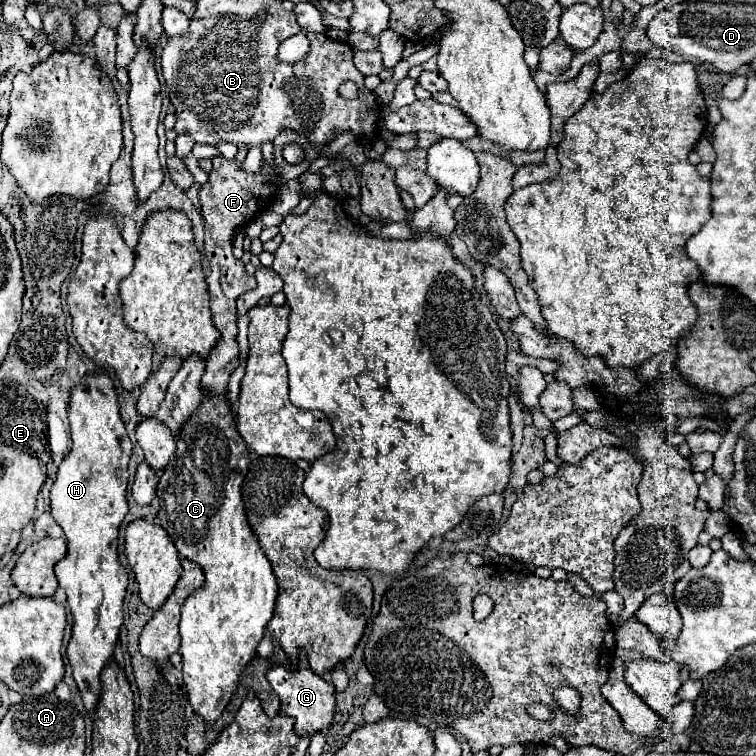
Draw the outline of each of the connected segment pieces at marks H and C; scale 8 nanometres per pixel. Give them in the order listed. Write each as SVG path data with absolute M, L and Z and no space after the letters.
M88 375L80 381L80 385L72 389L68 419L70 419L72 449L68 457L60 463L58 477L50 489L52 517L64 529L68 551L66 557L54 565L54 573L58 577L60 587L68 595L68 607L74 617L72 637L66 647L66 657L72 665L72 675L80 689L84 707L88 709L88 713L94 713L96 701L100 701L100 671L104 671L106 665L114 661L114 647L122 625L122 603L128 587L128 573L118 561L116 547L118 547L118 527L128 513L126 487L128 487L128 461L132 453L132 443L120 419L118 397L108 375Z
M204 397L194 417L184 423L182 435L176 439L176 447L174 459L168 463L168 469L164 469L164 475L158 481L158 519L164 531L172 537L180 557L198 563L206 577L204 585L182 605L180 655L190 705L206 723L214 723L220 719L224 707L236 691L242 671L256 655L258 643L264 637L264 627L274 615L278 585L270 569L270 561L262 553L244 515L240 485L248 471L248 447L234 427L226 397Z

